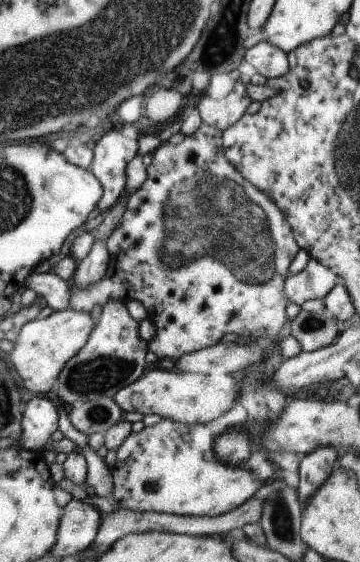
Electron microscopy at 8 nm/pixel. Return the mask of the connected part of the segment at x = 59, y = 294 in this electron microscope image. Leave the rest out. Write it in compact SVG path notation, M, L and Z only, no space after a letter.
M53 271L33 272L27 277L25 285L26 289L32 289L37 295L41 295L53 313L70 307L71 282L63 281Z

